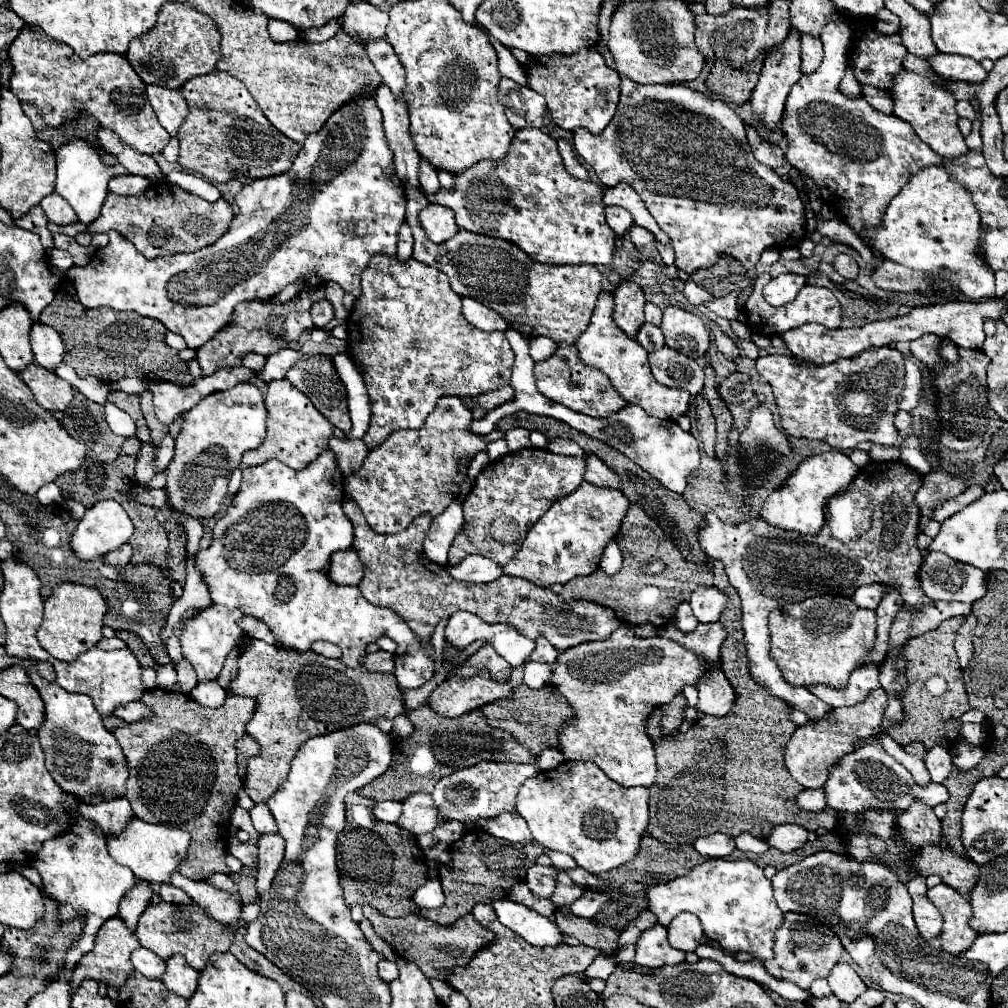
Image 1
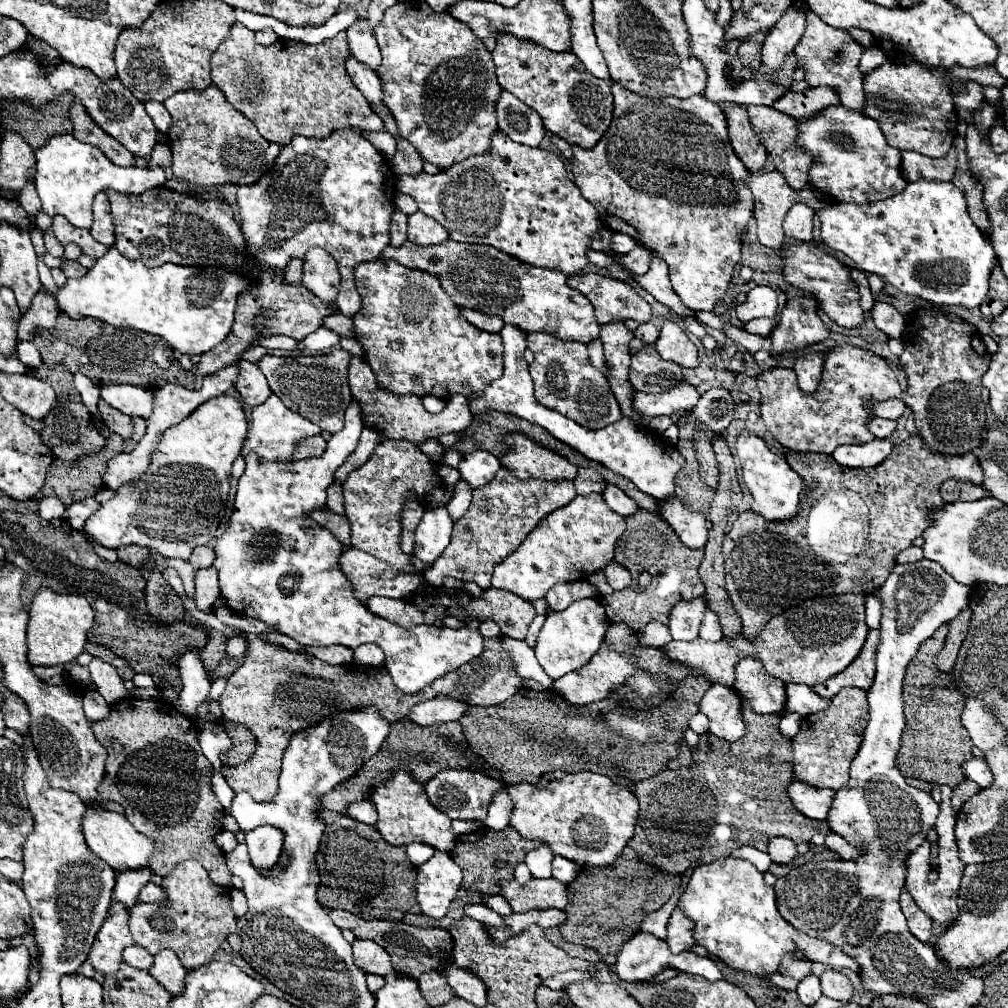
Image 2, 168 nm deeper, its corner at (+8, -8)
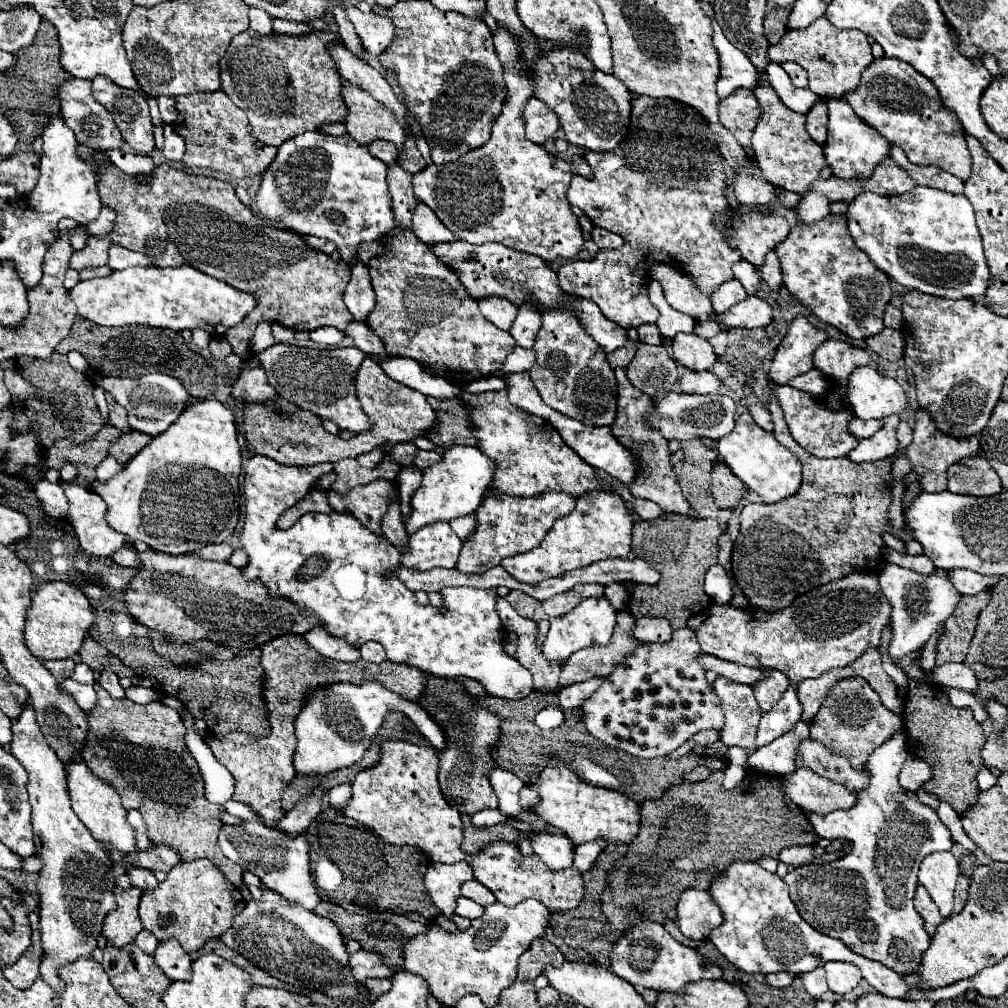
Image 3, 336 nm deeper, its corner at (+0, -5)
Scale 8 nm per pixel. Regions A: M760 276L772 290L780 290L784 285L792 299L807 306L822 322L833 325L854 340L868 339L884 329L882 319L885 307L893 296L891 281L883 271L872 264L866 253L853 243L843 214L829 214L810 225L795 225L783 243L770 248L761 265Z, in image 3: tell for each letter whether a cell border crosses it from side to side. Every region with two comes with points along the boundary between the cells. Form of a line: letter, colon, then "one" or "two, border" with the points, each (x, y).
A: two, border (775, 248), (780, 266), (783, 284)

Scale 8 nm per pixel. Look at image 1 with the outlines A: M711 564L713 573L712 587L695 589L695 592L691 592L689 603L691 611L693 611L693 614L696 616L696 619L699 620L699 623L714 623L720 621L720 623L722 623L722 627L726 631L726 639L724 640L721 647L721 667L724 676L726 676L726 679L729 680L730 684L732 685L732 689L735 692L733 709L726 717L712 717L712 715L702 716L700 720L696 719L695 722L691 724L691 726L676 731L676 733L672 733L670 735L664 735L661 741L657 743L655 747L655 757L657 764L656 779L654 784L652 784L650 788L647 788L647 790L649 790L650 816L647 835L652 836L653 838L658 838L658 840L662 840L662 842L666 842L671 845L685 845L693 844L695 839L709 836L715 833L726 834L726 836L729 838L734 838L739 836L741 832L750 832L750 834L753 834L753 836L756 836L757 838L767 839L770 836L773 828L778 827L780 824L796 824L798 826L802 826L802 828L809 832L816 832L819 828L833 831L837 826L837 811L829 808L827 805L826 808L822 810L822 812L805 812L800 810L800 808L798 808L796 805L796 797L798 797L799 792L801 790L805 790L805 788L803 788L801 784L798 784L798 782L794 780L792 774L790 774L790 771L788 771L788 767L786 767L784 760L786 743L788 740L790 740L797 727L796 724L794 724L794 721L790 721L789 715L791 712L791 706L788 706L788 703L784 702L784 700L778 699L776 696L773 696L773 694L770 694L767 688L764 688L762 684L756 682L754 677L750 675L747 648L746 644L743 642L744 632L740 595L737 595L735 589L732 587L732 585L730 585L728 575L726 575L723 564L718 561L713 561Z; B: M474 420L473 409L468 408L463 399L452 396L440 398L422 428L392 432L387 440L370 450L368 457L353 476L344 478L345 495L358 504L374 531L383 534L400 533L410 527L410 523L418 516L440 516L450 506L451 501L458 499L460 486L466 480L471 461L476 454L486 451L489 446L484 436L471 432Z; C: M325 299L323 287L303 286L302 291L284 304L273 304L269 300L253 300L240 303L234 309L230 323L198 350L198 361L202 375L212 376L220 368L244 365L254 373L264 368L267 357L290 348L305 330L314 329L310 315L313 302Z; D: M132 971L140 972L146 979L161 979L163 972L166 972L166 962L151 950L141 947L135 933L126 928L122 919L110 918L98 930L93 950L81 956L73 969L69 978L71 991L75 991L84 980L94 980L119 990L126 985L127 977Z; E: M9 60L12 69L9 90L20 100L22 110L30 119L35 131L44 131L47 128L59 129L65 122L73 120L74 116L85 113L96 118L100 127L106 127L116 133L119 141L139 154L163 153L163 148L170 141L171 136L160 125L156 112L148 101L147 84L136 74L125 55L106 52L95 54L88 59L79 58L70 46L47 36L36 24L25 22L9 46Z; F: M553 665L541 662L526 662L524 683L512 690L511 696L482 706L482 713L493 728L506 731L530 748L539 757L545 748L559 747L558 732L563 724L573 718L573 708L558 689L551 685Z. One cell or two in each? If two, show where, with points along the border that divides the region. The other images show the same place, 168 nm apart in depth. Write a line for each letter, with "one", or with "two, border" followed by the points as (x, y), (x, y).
A: two, border (712, 585), (728, 594), (728, 604), (720, 614), (719, 620)
B: one
C: two, border (267, 356), (261, 353), (249, 352), (241, 360), (242, 364)
D: two, border (140, 947), (130, 955), (130, 962), (134, 970)
E: one
F: two, border (524, 683), (533, 688), (547, 684), (550, 685)

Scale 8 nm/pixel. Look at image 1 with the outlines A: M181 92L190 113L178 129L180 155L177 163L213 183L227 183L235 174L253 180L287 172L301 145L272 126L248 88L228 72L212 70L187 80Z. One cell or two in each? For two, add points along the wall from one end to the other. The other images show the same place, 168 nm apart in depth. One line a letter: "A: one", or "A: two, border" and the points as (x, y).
A: one

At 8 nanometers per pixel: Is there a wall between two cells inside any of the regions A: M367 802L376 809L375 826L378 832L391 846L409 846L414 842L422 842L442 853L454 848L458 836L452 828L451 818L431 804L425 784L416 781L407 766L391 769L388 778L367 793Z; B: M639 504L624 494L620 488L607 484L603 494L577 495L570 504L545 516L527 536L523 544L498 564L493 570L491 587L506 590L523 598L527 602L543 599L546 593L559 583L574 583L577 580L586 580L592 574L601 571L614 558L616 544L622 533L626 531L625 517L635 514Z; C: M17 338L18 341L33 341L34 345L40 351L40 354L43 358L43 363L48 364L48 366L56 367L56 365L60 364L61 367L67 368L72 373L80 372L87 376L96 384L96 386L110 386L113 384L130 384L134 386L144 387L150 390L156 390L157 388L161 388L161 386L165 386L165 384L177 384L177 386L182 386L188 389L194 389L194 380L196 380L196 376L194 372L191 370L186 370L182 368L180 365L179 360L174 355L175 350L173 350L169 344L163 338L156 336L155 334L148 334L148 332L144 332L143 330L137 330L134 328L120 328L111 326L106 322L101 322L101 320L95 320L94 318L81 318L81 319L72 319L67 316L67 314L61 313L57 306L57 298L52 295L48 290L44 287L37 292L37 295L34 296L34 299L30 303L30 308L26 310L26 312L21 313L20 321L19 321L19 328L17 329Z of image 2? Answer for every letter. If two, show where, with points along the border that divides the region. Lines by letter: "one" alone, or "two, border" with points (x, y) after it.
A: one
B: two, border (602, 494), (601, 496), (605, 503), (624, 517)
C: two, border (60, 312), (56, 319), (55, 327), (50, 330), (39, 330), (33, 336), (33, 340)

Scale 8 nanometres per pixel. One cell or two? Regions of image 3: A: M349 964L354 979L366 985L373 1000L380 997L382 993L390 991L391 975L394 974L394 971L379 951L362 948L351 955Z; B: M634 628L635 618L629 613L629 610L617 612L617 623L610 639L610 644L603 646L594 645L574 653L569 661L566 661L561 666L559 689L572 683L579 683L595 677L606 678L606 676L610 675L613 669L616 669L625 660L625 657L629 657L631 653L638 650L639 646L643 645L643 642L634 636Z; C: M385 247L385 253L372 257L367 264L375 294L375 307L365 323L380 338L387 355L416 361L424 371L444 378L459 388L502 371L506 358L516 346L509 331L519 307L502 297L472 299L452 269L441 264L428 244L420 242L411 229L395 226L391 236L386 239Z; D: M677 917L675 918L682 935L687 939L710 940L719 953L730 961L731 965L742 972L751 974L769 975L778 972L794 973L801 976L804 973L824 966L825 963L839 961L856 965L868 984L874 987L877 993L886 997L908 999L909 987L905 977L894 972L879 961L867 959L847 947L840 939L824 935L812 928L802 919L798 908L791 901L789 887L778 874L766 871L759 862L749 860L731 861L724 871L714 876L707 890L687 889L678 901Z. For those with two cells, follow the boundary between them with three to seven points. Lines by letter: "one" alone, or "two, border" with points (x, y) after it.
A: two, border (390, 978), (367, 977), (363, 982)
B: one
C: two, border (477, 300), (476, 304), (481, 314), (487, 320), (508, 332)
D: two, border (707, 890), (710, 899), (719, 908), (723, 919), (709, 933), (707, 939)

